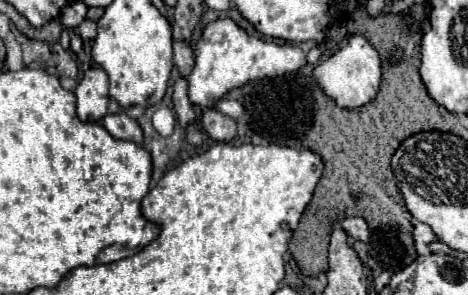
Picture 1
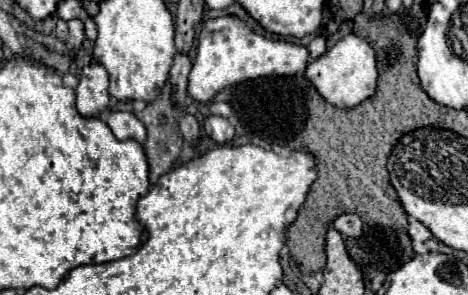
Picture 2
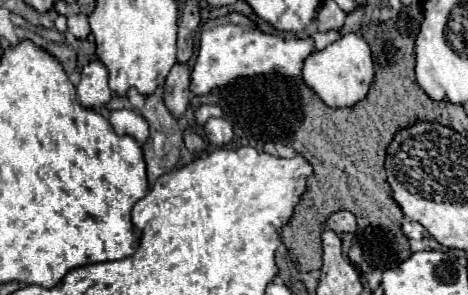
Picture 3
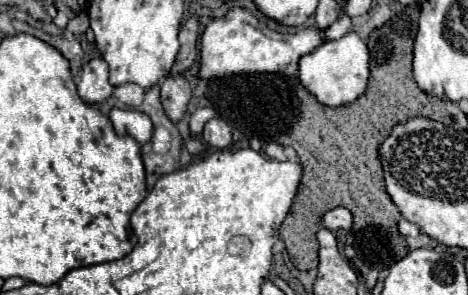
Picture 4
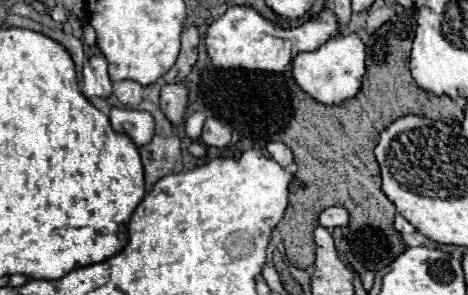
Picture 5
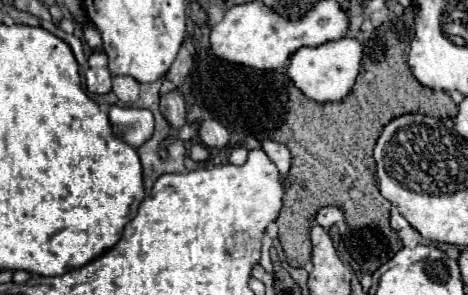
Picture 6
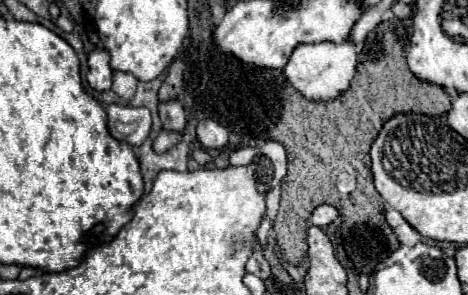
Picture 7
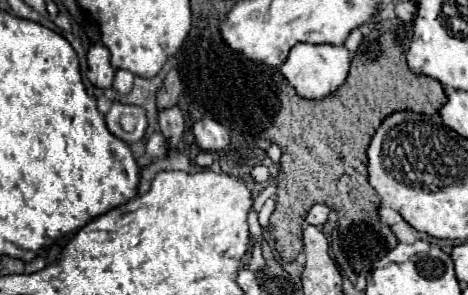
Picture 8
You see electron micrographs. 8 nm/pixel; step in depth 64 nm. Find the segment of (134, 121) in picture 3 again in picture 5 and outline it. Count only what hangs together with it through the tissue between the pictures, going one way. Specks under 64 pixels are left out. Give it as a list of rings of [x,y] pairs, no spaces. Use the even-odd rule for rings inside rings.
[[[112,108],[110,122],[118,134],[126,134],[128,138],[134,140],[136,146],[148,144],[154,136],[154,120],[150,112],[144,112],[144,110]]]

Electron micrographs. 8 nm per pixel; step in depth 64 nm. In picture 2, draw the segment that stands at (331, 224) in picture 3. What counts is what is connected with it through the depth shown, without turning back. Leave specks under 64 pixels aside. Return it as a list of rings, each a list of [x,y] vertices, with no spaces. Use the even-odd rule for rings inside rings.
[[[342,214],[334,220],[334,228],[346,238],[360,238],[362,236],[362,220],[356,214]]]

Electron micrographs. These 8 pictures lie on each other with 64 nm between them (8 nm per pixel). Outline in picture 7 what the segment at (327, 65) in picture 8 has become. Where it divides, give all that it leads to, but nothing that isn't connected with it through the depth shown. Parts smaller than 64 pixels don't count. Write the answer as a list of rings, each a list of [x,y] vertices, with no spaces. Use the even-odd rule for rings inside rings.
[[[344,40],[340,44],[332,42],[300,44],[292,52],[284,68],[284,76],[308,100],[334,100],[350,88],[350,82],[356,74],[356,66],[358,66],[358,50],[352,40]]]

